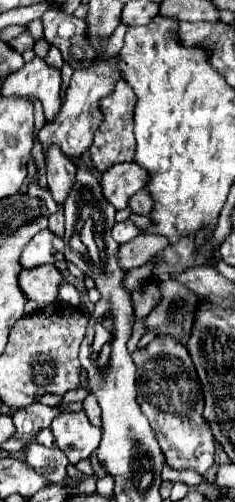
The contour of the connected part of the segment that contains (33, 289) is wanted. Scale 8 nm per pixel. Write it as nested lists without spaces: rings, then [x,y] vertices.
[[[39,265],[19,273],[19,287],[27,299],[37,301],[39,307],[47,307],[57,301],[57,291],[63,279],[63,273],[55,265]]]

